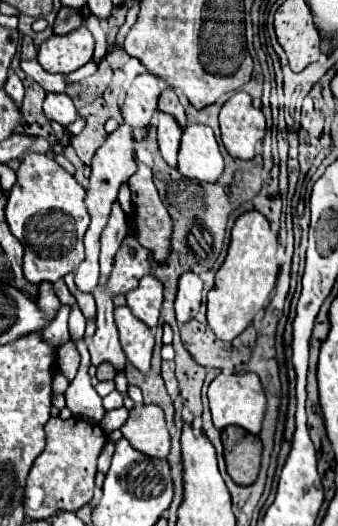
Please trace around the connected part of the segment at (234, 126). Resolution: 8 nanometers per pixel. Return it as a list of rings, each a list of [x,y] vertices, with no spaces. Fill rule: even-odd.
[[[237,92],[223,104],[219,126],[227,152],[239,160],[251,160],[255,146],[265,136],[265,116],[253,106],[247,92]]]

